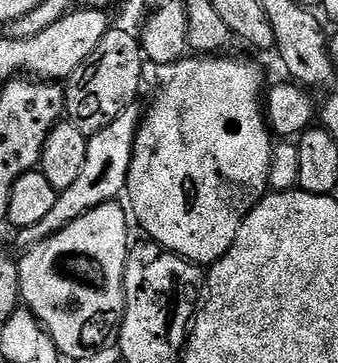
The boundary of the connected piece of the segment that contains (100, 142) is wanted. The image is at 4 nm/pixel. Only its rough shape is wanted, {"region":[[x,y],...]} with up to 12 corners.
{"region":[[128,106],[89,134],[84,168],[40,223],[17,230],[38,245],[72,219],[125,194],[144,116]]}

